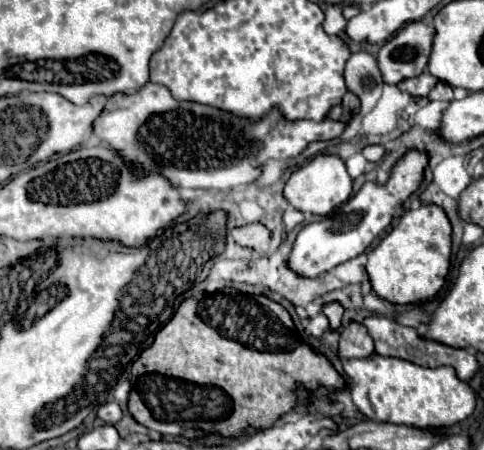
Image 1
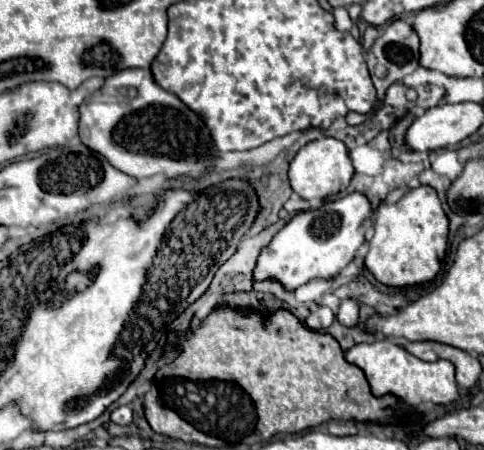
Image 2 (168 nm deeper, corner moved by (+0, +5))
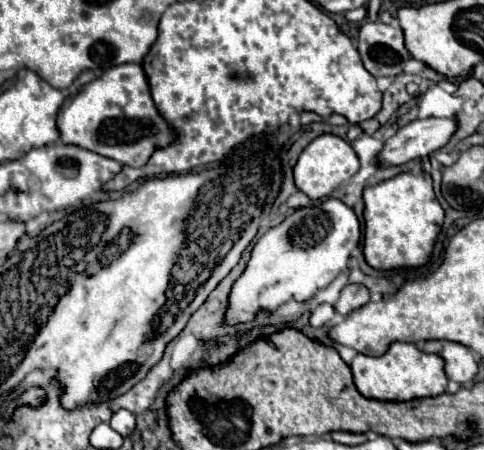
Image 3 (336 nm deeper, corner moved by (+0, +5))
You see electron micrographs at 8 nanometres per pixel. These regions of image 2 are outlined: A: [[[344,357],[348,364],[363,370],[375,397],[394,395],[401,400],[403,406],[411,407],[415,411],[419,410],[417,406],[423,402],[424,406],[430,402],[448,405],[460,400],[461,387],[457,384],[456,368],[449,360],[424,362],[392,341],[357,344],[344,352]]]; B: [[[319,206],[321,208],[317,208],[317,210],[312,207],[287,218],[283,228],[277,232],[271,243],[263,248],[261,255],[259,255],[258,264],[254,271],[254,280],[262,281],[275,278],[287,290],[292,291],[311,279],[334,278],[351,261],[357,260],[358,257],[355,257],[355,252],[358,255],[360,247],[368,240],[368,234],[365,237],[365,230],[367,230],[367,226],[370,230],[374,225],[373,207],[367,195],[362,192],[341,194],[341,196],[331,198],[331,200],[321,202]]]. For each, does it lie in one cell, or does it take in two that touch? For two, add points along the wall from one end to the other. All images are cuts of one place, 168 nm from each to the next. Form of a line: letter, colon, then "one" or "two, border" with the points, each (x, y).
A: one
B: one

